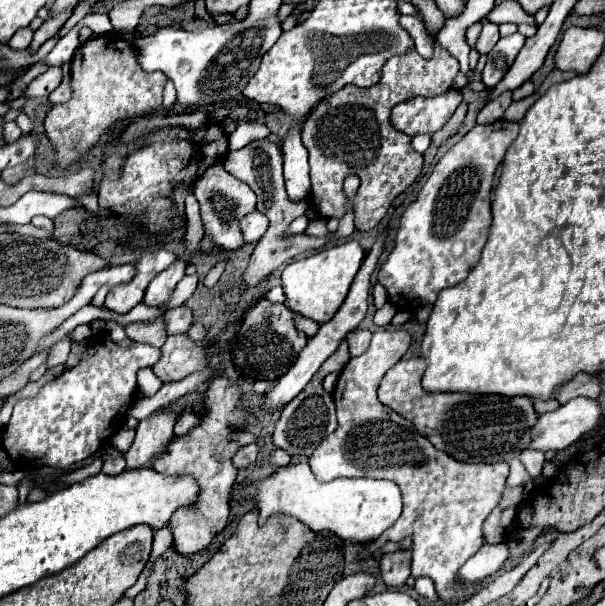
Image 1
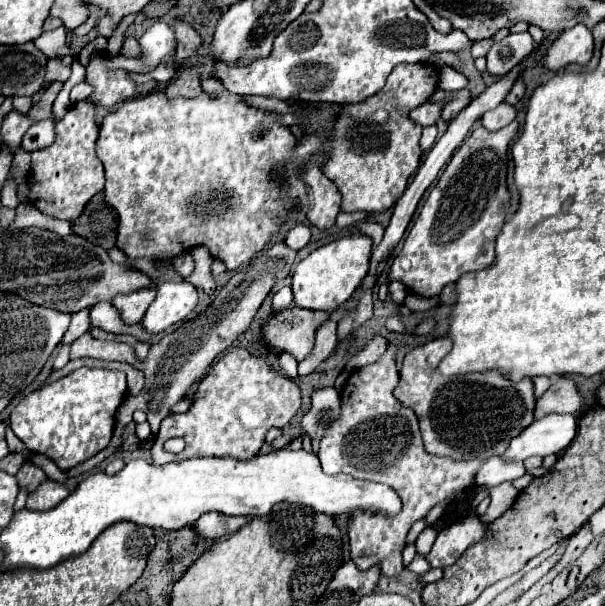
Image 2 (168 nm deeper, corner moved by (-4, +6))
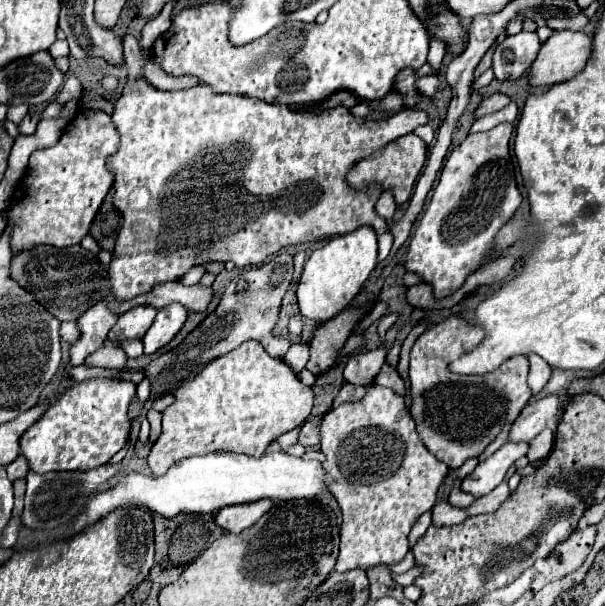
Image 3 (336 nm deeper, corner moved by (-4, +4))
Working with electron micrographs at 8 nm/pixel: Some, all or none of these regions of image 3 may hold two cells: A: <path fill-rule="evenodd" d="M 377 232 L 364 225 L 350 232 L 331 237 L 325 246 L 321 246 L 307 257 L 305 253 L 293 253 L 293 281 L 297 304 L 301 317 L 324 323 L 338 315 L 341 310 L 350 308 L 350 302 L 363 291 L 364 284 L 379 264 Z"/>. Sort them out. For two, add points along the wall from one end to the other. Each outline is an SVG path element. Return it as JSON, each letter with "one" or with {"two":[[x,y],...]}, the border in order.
{"A":{"two":[[307,257],[302,265],[295,288]]}}

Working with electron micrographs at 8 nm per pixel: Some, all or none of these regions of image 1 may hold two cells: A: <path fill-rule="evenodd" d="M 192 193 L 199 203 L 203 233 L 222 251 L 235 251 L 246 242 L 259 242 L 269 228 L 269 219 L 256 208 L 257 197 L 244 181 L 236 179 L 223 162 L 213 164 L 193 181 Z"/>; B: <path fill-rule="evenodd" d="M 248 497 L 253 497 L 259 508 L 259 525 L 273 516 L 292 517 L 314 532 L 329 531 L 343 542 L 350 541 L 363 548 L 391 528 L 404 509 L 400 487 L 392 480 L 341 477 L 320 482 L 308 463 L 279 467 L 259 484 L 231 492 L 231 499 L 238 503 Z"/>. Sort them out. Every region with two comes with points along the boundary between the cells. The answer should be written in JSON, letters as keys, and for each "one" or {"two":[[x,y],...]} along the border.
{"A":{"two":[[256,209],[251,211],[239,223],[244,242]]},"B":"one"}

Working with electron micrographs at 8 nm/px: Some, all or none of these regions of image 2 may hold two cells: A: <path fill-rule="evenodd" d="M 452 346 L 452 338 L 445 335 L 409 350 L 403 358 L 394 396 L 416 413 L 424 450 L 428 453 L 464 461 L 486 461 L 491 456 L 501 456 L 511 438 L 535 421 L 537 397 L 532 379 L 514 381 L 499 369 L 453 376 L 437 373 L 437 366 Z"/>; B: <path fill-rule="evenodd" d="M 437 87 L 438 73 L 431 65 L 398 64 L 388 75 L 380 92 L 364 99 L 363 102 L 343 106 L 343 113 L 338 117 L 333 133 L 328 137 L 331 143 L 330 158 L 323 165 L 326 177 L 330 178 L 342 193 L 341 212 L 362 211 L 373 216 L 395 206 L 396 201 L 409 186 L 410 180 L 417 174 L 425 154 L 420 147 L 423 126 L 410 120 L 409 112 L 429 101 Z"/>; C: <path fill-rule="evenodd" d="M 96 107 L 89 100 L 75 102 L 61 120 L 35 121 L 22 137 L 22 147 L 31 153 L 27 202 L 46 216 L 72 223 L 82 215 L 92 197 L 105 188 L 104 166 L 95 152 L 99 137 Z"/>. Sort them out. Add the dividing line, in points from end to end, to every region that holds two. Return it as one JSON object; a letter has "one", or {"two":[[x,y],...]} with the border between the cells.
{"A":"one","B":"one","C":{"two":[[56,120],[54,122],[54,139],[47,146],[33,149],[30,152]]}}

